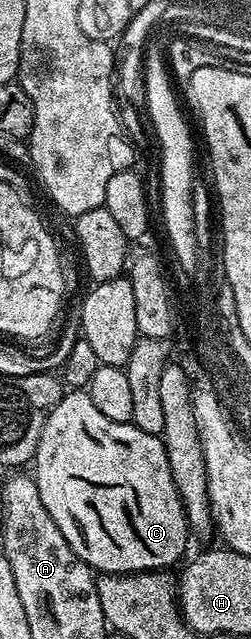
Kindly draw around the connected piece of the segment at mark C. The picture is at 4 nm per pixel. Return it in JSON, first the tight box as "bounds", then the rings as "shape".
{"bounds":[34,388,190,574],"shape":[[[72,388],[65,393],[60,402],[54,409],[48,413],[46,424],[42,428],[42,436],[38,440],[38,448],[34,459],[34,477],[38,484],[38,496],[42,496],[42,504],[46,512],[58,524],[58,532],[66,536],[70,548],[84,561],[87,566],[91,566],[93,571],[100,574],[141,574],[144,570],[162,570],[167,571],[168,566],[172,566],[184,554],[184,549],[188,546],[190,531],[188,529],[188,517],[184,511],[184,501],[180,498],[178,488],[174,484],[174,476],[170,472],[170,464],[166,456],[164,439],[159,434],[142,432],[133,422],[115,422],[106,420],[98,408],[94,408],[94,400],[90,400],[87,389]]]}

